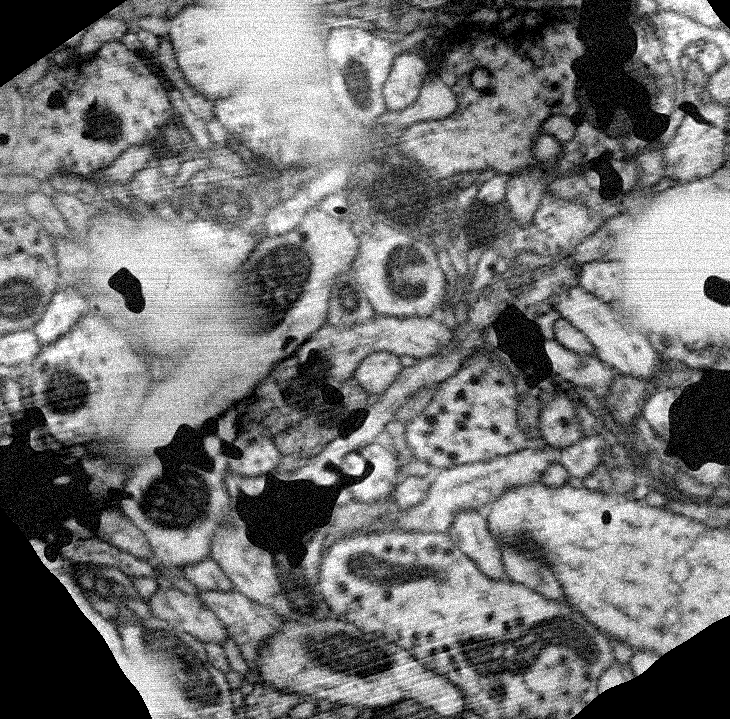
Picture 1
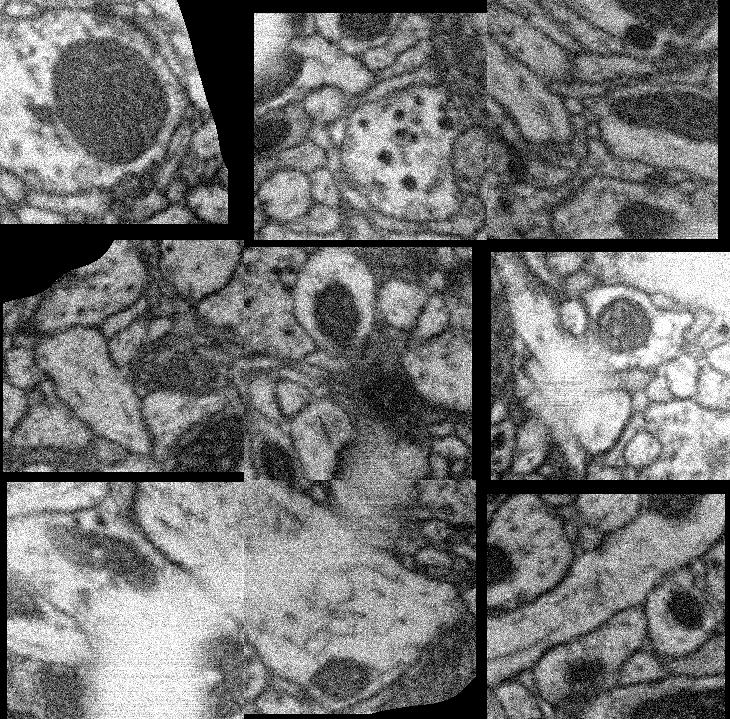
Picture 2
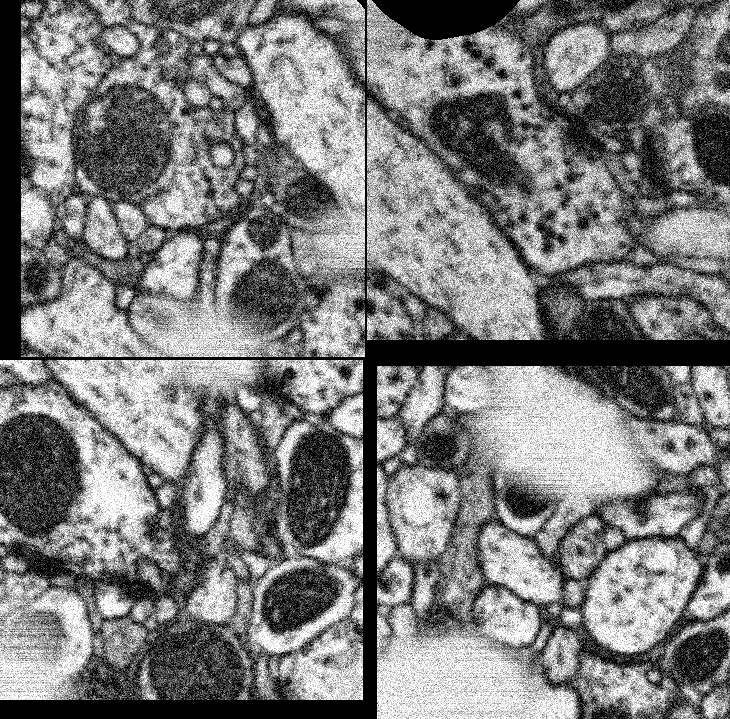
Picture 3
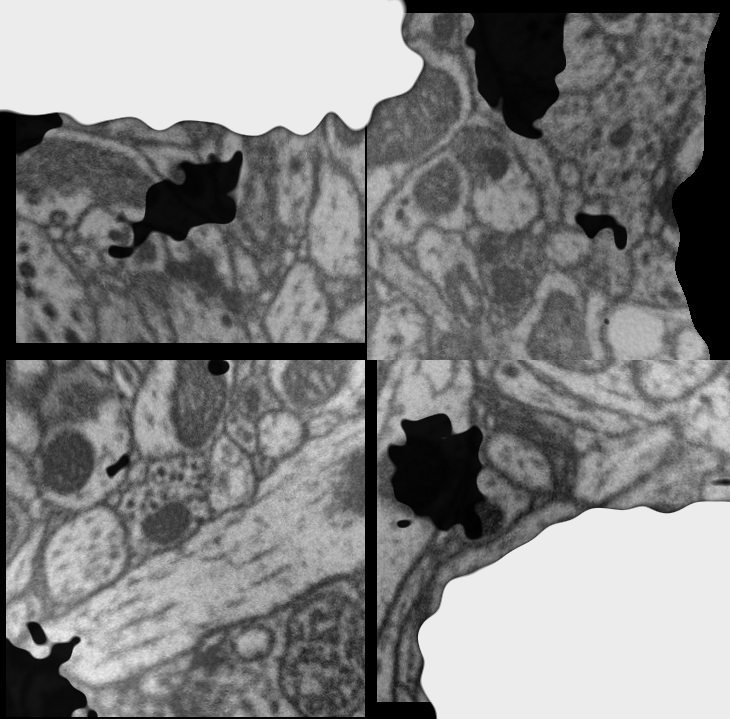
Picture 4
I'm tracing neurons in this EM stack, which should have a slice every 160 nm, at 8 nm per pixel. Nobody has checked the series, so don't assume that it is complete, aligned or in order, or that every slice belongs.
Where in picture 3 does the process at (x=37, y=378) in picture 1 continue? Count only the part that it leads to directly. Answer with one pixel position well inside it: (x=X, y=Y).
(x=639, y=593)

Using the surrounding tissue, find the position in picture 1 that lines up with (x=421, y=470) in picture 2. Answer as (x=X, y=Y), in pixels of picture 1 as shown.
(x=457, y=229)

